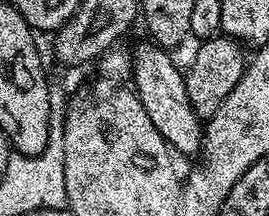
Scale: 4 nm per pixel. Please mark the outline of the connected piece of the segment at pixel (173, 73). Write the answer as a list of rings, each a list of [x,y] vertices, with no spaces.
[[[147,44],[147,47],[136,58],[133,58],[129,66],[129,74],[135,77],[133,89],[141,100],[141,108],[145,108],[149,120],[153,120],[153,128],[157,128],[157,132],[161,132],[168,147],[176,155],[198,155],[203,149],[205,126],[193,112],[193,106],[189,104],[184,71],[175,67],[175,62],[171,57],[172,55],[162,46]]]

